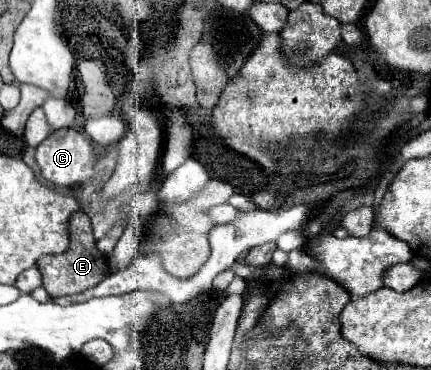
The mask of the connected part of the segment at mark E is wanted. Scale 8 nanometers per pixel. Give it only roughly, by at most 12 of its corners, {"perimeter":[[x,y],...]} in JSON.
{"perimeter":[[89,216],[69,220],[71,248],[37,268],[51,298],[81,294],[107,278]]}

